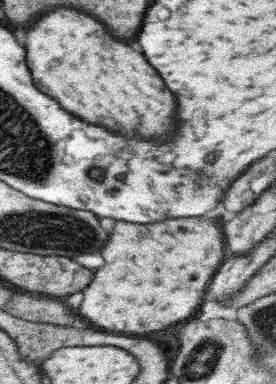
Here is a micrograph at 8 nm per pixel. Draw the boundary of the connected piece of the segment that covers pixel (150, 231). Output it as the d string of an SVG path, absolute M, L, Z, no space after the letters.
M170 218L158 224L128 224L118 220L114 224L106 246L100 252L106 264L96 270L90 286L82 290L84 300L78 308L78 314L88 318L96 326L116 332L136 332L136 334L164 330L170 324L188 318L194 310L198 315L204 303L207 285L225 258L224 244L218 224L200 218Z

